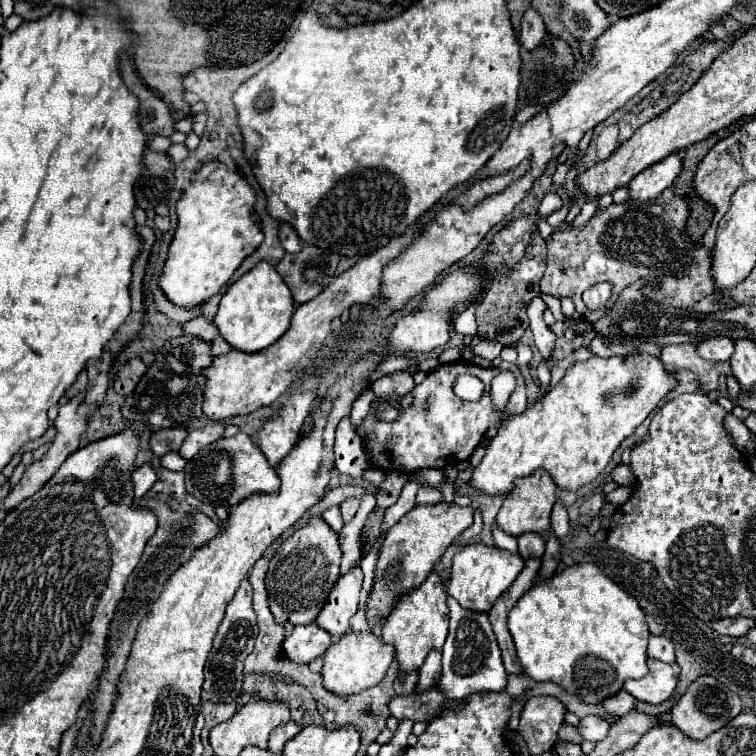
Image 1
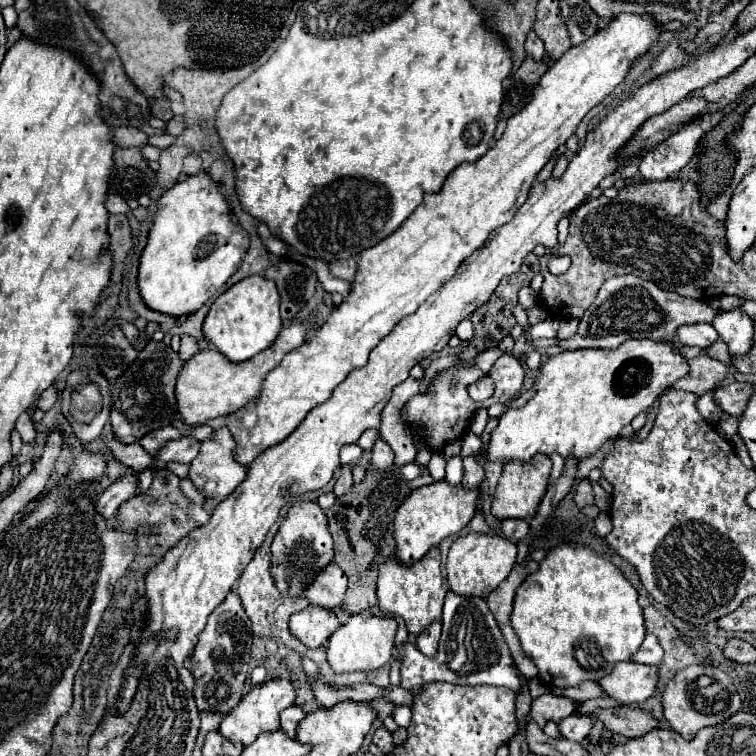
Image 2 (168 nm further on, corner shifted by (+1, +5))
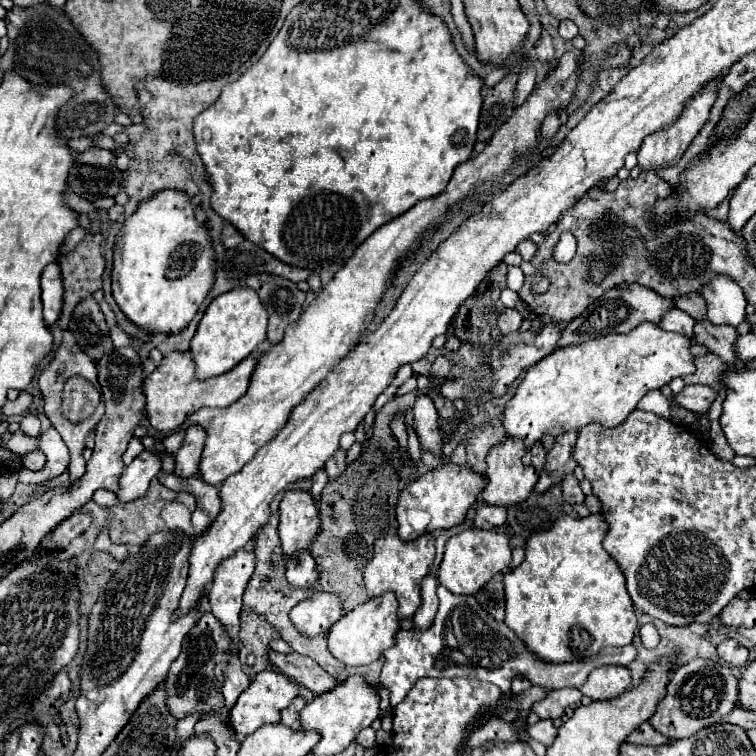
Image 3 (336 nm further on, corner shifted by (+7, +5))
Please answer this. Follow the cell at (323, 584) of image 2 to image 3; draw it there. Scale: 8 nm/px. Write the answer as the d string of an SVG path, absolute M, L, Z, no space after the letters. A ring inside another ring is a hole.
M298 552L296 556L288 558L286 564L286 578L296 588L310 588L316 586L320 572L316 570L316 562L310 552Z

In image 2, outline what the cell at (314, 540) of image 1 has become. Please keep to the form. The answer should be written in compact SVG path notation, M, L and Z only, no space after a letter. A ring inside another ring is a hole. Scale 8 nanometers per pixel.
M296 502L288 510L280 530L276 532L274 542L270 546L270 554L272 554L270 572L274 576L278 592L288 594L292 598L304 596L314 576L318 576L318 572L322 572L322 568L326 568L334 560L332 536L328 532L328 520L322 508L316 502Z

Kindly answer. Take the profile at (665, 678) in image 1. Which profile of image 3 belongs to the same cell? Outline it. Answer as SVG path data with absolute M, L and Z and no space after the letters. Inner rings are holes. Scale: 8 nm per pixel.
M600 666L590 672L580 692L592 700L608 700L626 692L630 682L630 670L626 666Z

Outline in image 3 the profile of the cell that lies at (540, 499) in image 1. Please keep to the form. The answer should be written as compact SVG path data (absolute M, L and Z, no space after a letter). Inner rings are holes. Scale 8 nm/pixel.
M506 438L504 442L498 442L496 446L490 448L486 462L488 462L488 470L486 470L488 484L482 492L484 502L494 504L494 506L512 506L512 504L518 504L530 496L530 492L540 476L540 470L544 468L546 450L542 444L534 444L534 448L528 450L522 440Z

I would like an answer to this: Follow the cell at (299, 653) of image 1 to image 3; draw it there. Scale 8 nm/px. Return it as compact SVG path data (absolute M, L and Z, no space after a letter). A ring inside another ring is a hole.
M316 592L312 598L296 604L290 610L290 620L306 636L326 634L340 618L342 604L340 598L332 596L332 592Z

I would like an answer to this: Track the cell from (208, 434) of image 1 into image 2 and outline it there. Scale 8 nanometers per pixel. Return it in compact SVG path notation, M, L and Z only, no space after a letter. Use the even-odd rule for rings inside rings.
M182 436L178 440L170 440L158 452L154 468L164 468L166 462L190 464L190 460L194 460L194 456L198 454L198 448L200 448L200 442L190 438L190 436Z

